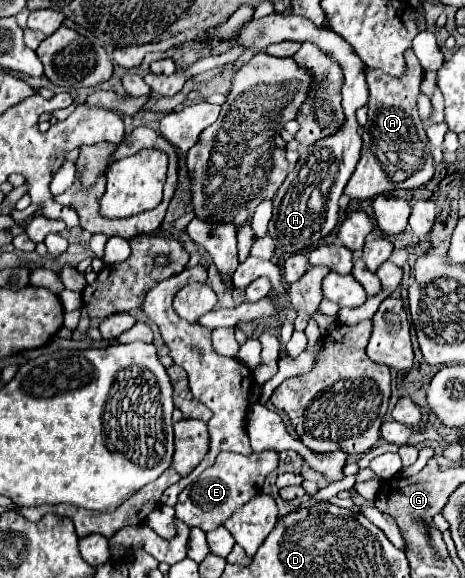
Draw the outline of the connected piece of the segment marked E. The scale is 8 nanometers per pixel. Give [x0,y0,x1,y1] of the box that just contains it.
[175,452,279,532]

